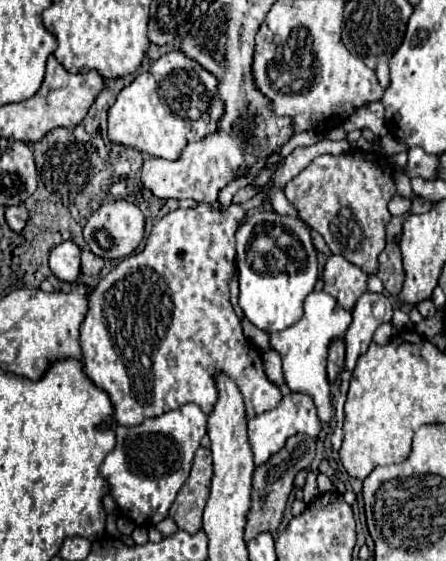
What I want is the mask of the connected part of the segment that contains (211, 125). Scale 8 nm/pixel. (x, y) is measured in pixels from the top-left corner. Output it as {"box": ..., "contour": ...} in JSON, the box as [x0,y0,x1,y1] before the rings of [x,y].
{"box":[109,51,223,161],"contour":[[[181,51],[161,55],[145,73],[135,77],[129,87],[123,87],[113,107],[109,109],[109,139],[113,143],[133,147],[141,153],[175,161],[189,141],[199,141],[217,131],[217,119],[223,113],[223,105],[217,97],[217,79],[207,73],[199,63],[185,57]]]}

